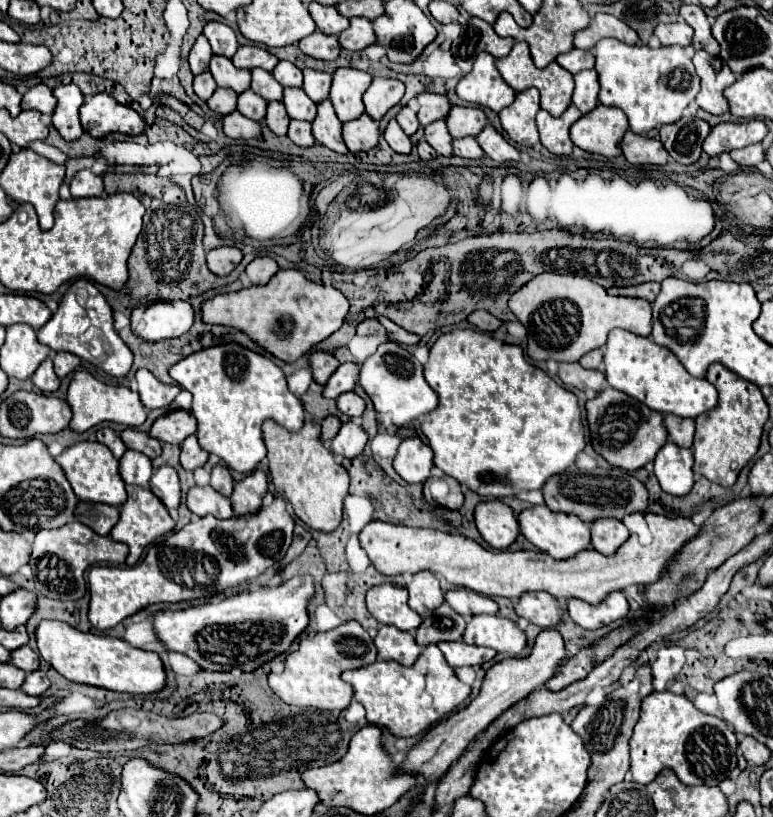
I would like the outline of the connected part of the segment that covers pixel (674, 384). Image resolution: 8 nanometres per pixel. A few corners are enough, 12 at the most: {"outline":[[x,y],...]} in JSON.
{"outline":[[609,332],[611,388],[661,414],[697,418],[719,394],[669,348]]}

